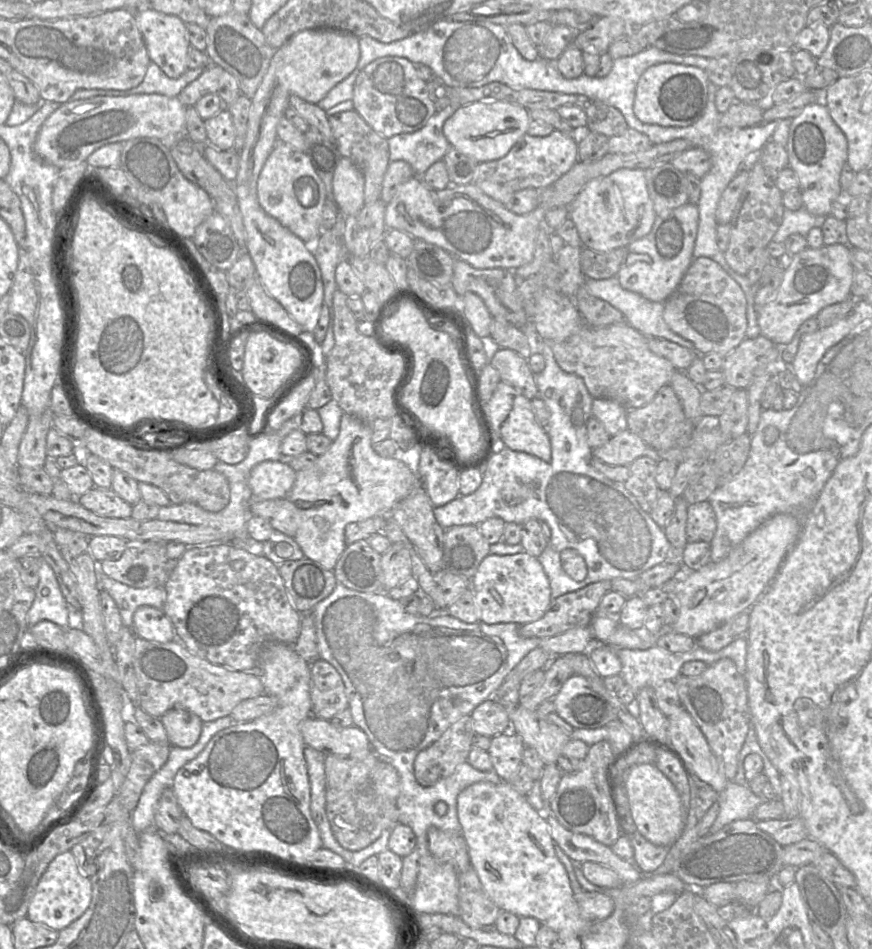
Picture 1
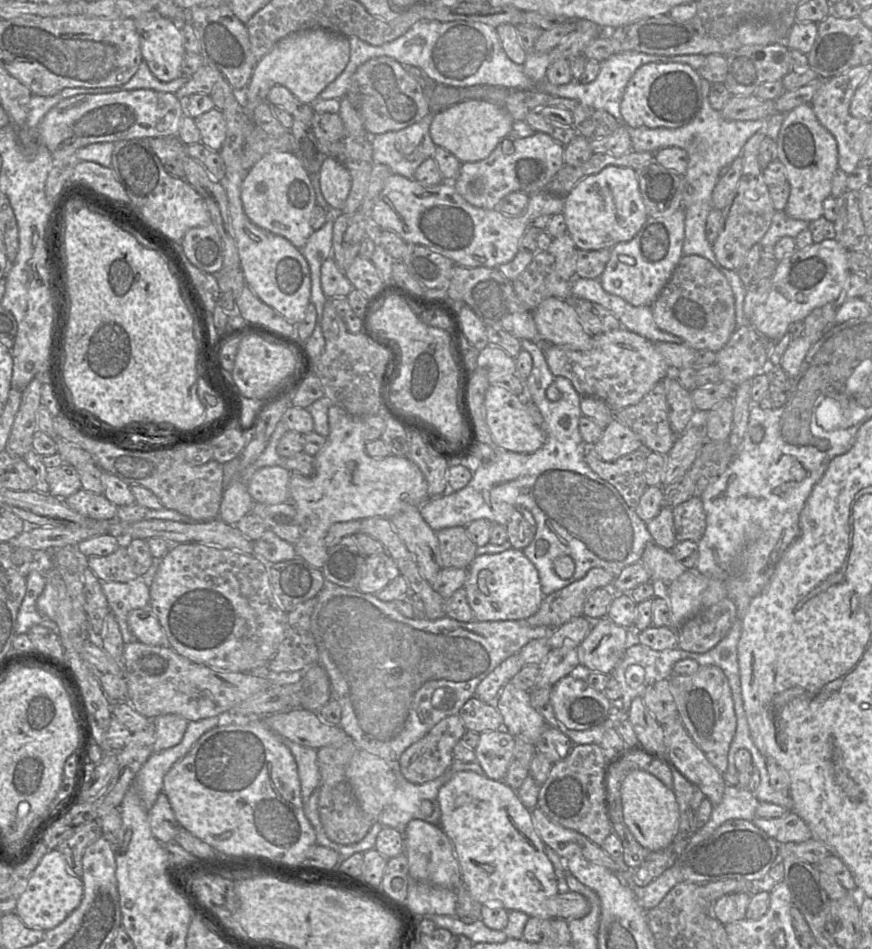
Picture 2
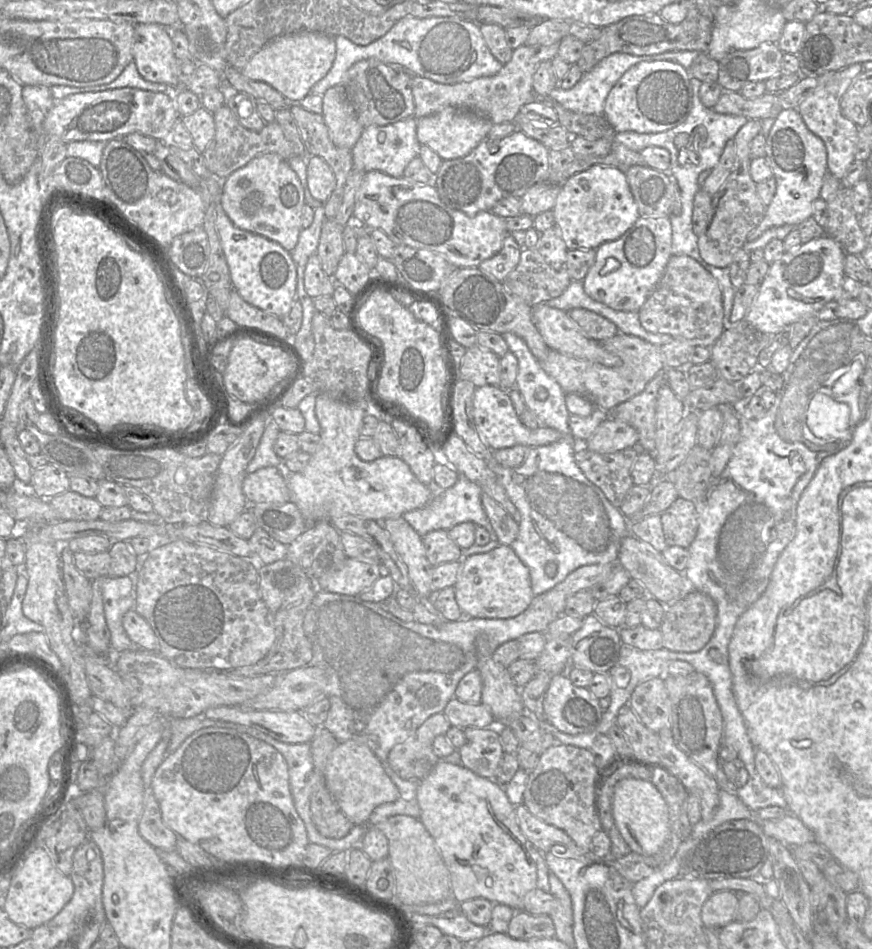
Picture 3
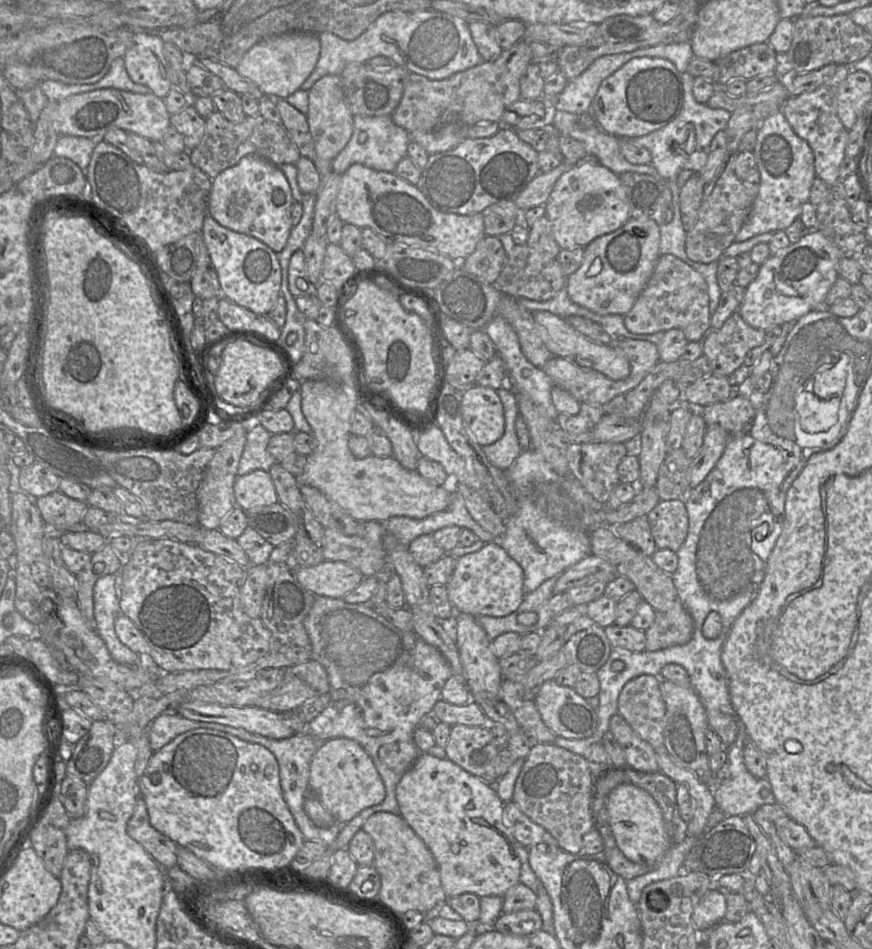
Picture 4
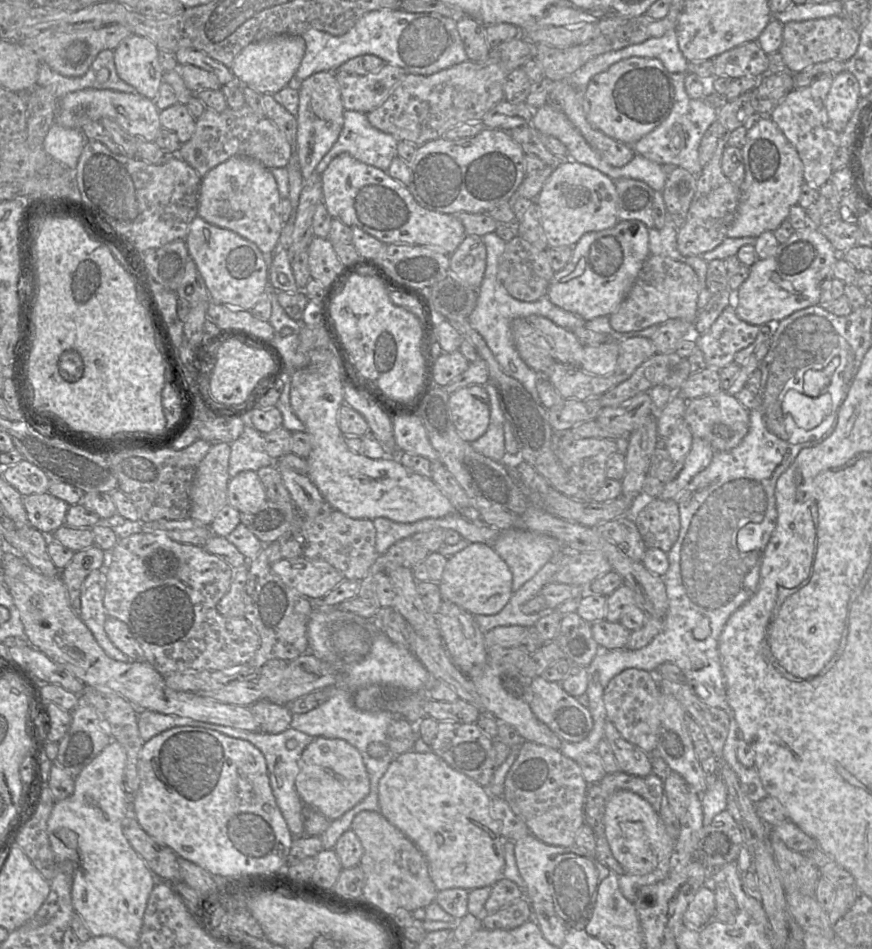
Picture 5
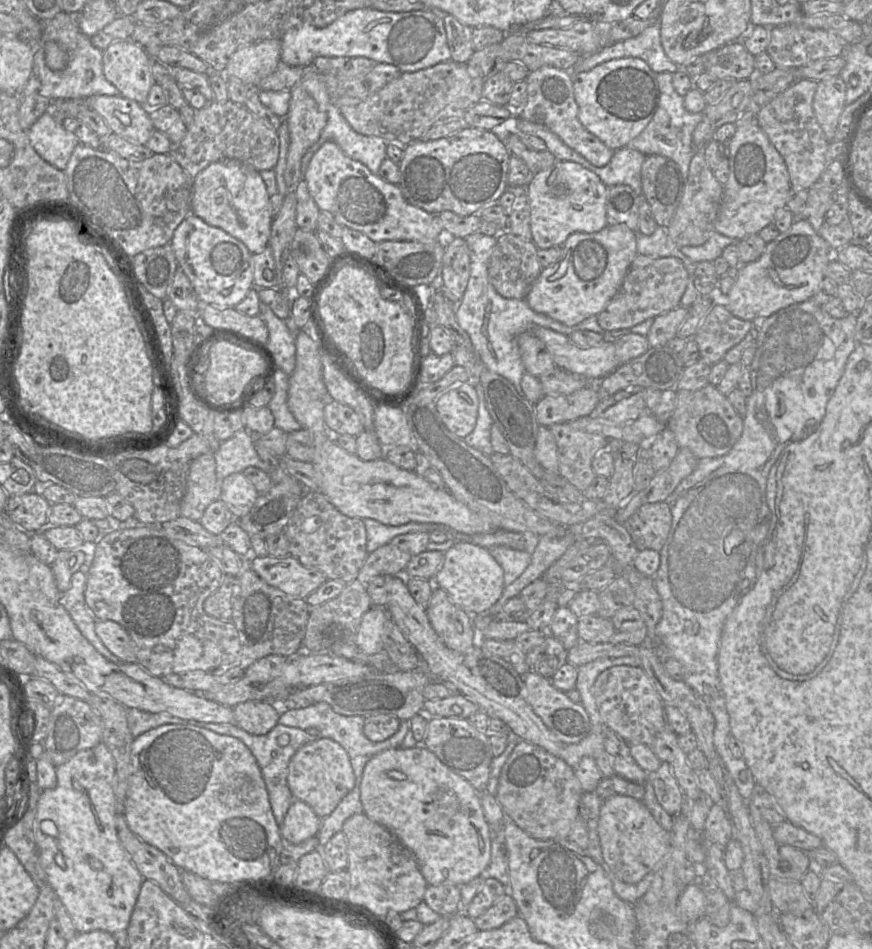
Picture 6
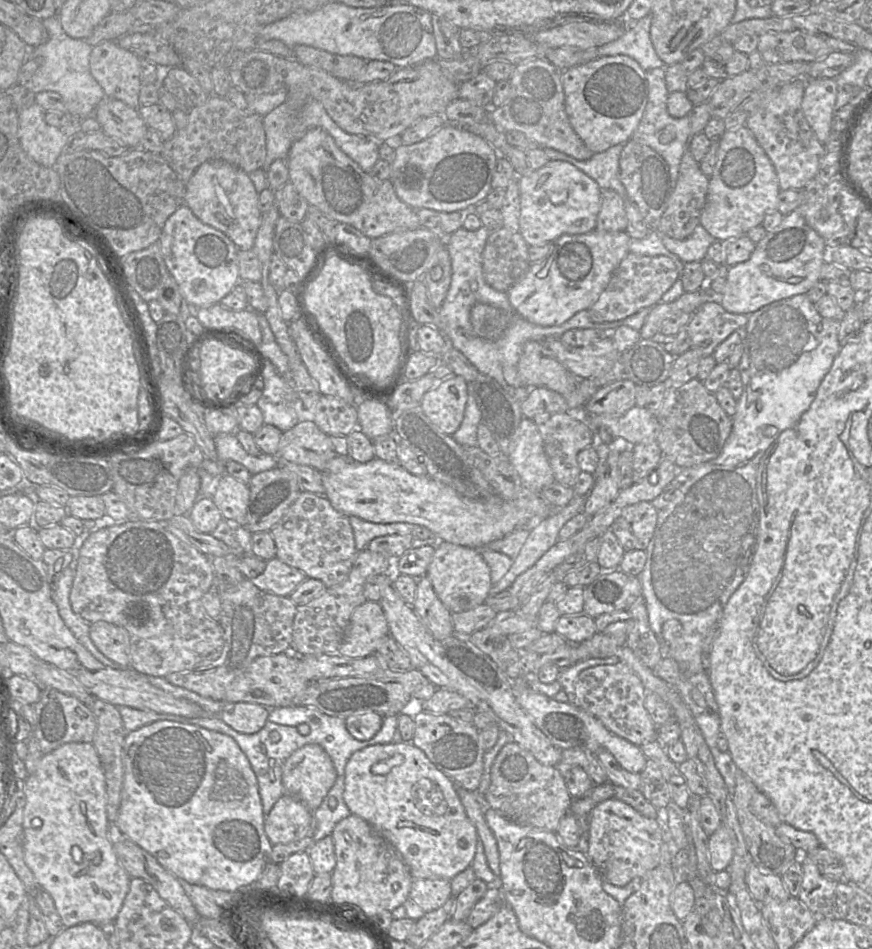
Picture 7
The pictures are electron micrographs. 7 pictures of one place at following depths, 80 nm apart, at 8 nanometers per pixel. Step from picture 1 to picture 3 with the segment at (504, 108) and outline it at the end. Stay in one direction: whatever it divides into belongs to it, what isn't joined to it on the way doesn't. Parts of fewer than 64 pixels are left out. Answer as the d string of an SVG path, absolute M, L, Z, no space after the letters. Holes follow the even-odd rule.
M448 107L435 114L418 119L416 136L421 146L436 152L443 160L464 157L488 138L493 123L471 111Z

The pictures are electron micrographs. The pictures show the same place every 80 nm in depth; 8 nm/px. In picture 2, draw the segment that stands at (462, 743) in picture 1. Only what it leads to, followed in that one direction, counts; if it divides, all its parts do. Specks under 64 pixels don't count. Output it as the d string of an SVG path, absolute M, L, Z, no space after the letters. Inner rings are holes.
M458 715L441 720L423 738L413 743L401 754L399 764L403 777L413 784L424 784L445 775L454 761L454 747L466 731Z

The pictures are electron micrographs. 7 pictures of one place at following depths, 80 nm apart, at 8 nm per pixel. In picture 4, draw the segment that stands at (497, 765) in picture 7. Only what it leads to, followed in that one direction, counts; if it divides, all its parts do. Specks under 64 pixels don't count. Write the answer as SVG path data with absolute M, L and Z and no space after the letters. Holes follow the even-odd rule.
M535 744L515 782L512 802L549 832L555 838L556 846L578 854L583 847L584 835L594 829L591 796L595 780L583 756L553 744Z

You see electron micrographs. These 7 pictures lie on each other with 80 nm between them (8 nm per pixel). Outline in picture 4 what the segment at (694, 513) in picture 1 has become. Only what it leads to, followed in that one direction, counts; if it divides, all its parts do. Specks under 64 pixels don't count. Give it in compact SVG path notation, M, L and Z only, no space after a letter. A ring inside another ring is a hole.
M661 500L647 515L657 549L677 552L689 529L689 518L684 501Z

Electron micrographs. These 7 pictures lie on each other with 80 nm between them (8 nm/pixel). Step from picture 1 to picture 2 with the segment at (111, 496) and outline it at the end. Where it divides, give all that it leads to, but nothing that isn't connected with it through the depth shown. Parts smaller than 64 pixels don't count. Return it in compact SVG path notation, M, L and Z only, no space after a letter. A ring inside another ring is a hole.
M84 489L68 496L65 503L76 512L95 520L115 519L118 506L103 494Z

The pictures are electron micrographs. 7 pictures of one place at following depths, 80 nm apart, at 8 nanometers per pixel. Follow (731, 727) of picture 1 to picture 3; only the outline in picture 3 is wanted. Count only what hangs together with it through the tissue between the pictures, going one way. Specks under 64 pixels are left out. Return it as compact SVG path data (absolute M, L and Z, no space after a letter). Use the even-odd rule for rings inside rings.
M695 671L686 676L664 676L663 679L671 703L670 730L676 746L717 781L724 723L710 681Z

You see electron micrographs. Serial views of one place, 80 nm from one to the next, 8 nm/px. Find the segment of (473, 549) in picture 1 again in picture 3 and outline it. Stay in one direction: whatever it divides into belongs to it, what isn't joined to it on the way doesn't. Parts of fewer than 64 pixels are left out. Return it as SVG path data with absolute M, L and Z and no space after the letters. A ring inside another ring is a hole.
M446 530L429 532L422 537L422 541L427 559L433 567L463 559L462 549L449 538Z

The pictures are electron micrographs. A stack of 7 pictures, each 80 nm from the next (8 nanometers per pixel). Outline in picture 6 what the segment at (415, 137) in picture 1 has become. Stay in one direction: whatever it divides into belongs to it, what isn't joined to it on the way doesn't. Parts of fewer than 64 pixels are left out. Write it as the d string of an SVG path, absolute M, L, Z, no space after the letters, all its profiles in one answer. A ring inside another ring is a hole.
M331 104L328 109L327 123L322 130L319 143L332 141L345 155L365 165L372 173L377 174L386 158L388 142L376 136L365 136L354 131Z

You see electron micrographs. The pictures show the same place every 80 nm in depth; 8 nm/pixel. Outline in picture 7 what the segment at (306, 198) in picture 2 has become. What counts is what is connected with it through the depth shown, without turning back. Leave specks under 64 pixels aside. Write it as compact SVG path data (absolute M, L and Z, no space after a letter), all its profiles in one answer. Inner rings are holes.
M207 161L186 182L184 204L202 223L224 233L240 250L248 251L262 223L258 197L248 173L224 161Z

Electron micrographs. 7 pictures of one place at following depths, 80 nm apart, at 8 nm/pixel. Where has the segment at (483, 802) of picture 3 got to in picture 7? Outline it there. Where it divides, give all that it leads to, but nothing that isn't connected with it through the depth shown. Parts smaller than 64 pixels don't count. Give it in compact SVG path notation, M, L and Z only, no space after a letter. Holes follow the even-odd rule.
M394 741L356 751L346 763L343 783L343 800L351 815L364 819L372 826L400 855L413 879L451 880L471 866L479 838L459 799L455 784L411 742Z

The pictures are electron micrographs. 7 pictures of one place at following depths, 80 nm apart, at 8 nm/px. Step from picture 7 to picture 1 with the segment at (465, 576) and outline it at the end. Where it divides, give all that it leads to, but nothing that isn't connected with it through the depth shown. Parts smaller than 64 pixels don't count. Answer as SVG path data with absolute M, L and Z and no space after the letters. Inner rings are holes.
M527 552L507 555L489 554L470 580L470 589L485 624L516 623L523 625L540 619L553 598L548 577L538 558Z

